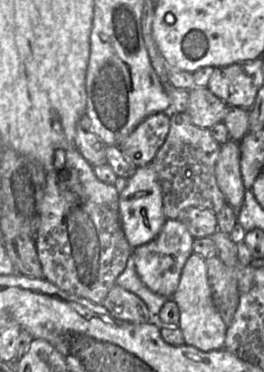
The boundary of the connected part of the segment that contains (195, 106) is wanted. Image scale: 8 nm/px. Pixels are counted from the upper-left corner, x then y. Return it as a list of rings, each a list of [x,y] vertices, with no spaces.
[[[193,87],[189,90],[186,113],[194,125],[210,129],[223,122],[228,110],[229,106],[207,87]]]

